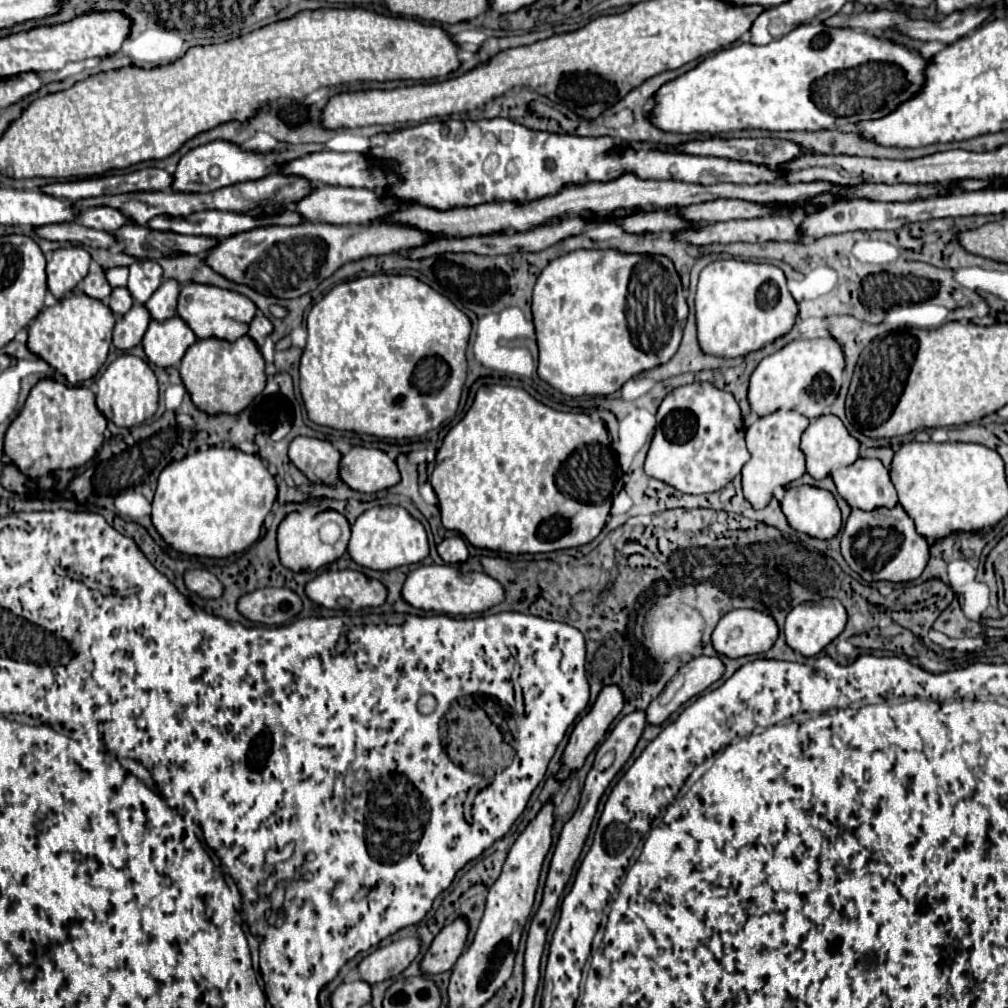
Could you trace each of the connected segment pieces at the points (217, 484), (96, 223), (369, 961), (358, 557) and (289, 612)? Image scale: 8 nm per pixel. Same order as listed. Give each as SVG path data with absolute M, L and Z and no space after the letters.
M212 446L168 464L152 500L152 524L166 544L187 557L223 559L252 546L276 500L276 482L258 456Z
M86 208L76 212L76 220L80 220L88 228L104 232L114 232L116 228L128 224L126 216L122 216L114 208Z
M416 936L402 938L384 948L376 948L358 964L360 980L374 984L374 982L382 982L392 976L398 976L416 958L418 948L420 948L420 942Z
M376 506L360 514L352 524L348 554L356 564L370 570L392 570L398 566L416 564L428 556L426 530L400 506Z
M260 588L240 600L240 614L252 622L280 626L298 616L302 598L290 588Z

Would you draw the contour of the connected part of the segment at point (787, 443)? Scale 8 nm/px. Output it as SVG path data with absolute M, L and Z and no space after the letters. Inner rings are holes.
M774 412L772 416L758 418L746 432L746 446L750 462L742 468L742 492L754 510L766 508L772 500L774 488L788 486L798 480L804 472L804 454L800 452L800 436L808 428L808 418L796 412Z

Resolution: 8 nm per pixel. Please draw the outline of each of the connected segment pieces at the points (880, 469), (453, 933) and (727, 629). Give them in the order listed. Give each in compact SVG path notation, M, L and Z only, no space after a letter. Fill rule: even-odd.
M858 458L852 466L844 466L832 472L832 480L838 494L850 508L868 512L876 508L894 508L898 504L888 470L880 460Z
M464 918L454 920L452 924L444 926L432 940L430 948L420 960L420 970L424 976L434 976L448 972L458 956L464 950L464 942L468 936L468 924Z
M756 610L728 612L712 632L712 646L728 658L762 654L772 648L778 636L778 626L772 616Z

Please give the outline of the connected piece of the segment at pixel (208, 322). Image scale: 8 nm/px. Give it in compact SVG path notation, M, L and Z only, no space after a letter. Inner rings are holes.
M186 284L184 288L180 288L178 306L176 306L178 318L182 318L190 326L190 330L196 334L198 340L220 338L228 342L234 342L236 338L248 332L248 326L256 310L258 308L254 306L254 302L238 292L222 290L216 286L204 286L204 284Z

